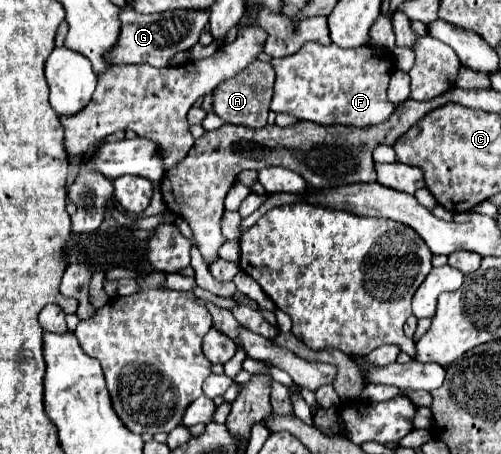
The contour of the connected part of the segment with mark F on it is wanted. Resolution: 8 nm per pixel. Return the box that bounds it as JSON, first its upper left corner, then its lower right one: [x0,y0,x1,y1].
[272,42,394,128]

